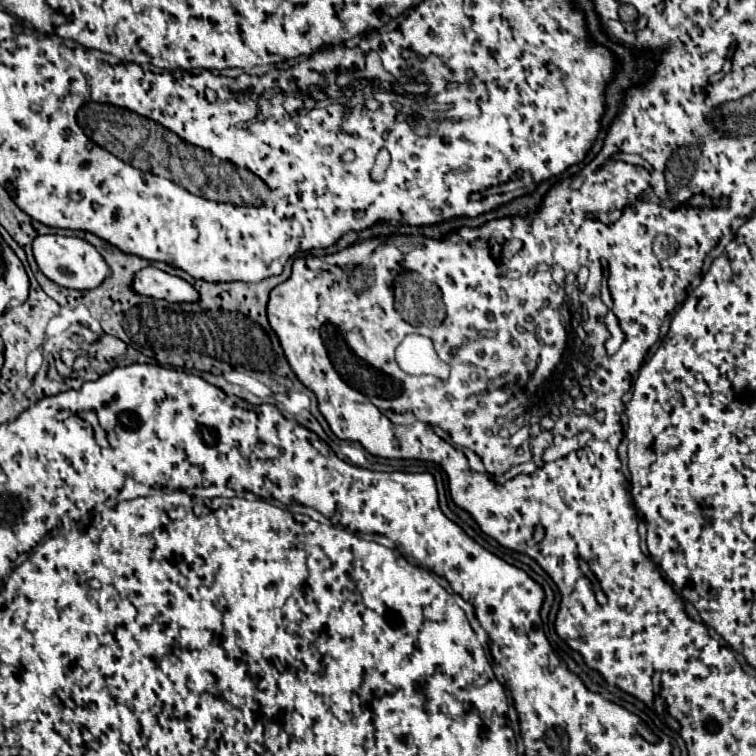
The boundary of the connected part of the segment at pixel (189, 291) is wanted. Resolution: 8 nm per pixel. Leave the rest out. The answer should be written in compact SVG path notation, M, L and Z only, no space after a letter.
M147 266L137 272L133 290L137 290L143 296L163 298L167 302L195 302L197 300L197 292L193 290L189 282L185 282L183 278L171 276L163 270L157 270L153 266Z

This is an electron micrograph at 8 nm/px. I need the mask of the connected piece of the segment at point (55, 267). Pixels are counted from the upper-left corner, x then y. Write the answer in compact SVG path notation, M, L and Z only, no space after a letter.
M53 236L35 238L33 254L35 254L35 260L37 260L41 272L49 280L53 280L53 282L57 282L59 286L65 286L65 288L91 290L91 288L97 288L107 278L107 264L97 250L83 250L83 246L75 248L75 250L73 250L73 246L71 246L71 250L59 250L59 236L55 236L55 238Z

